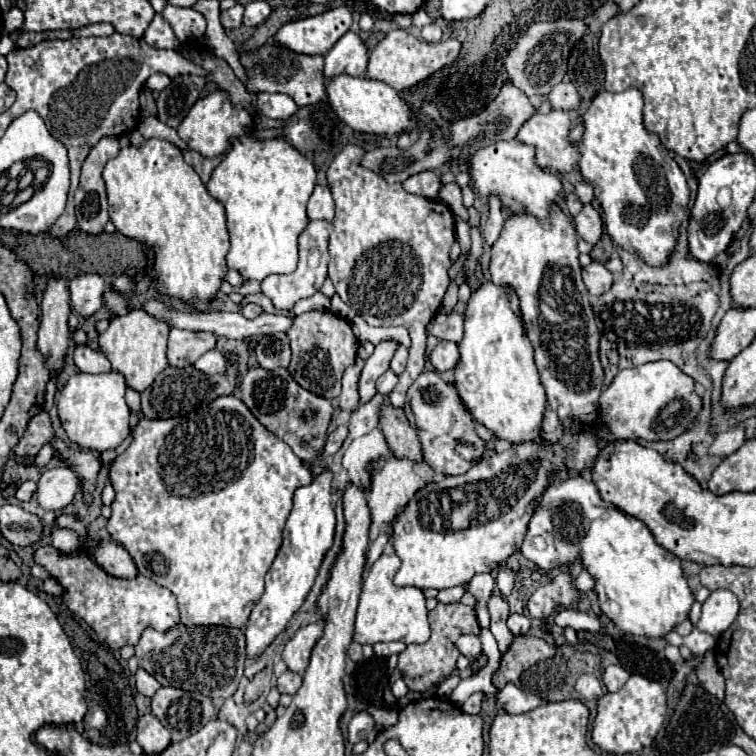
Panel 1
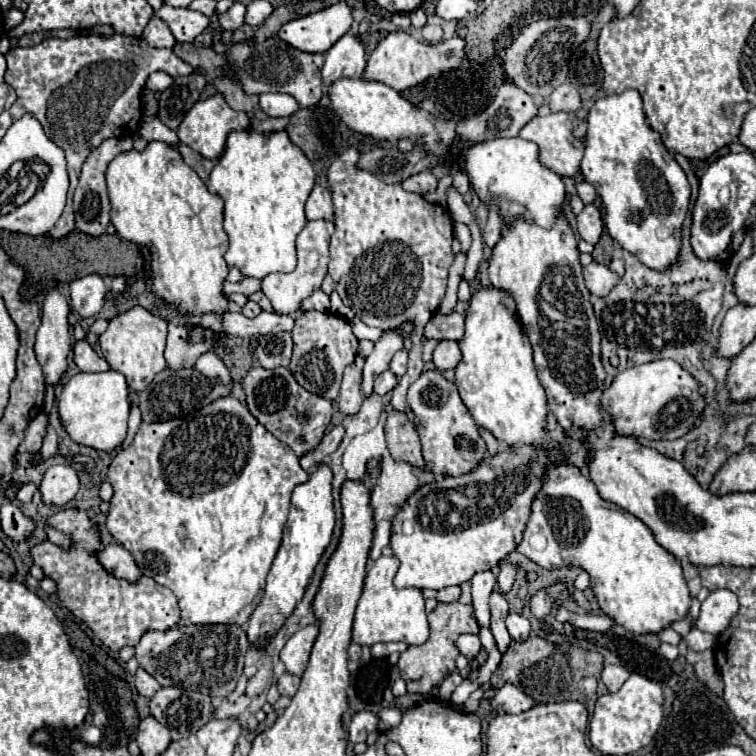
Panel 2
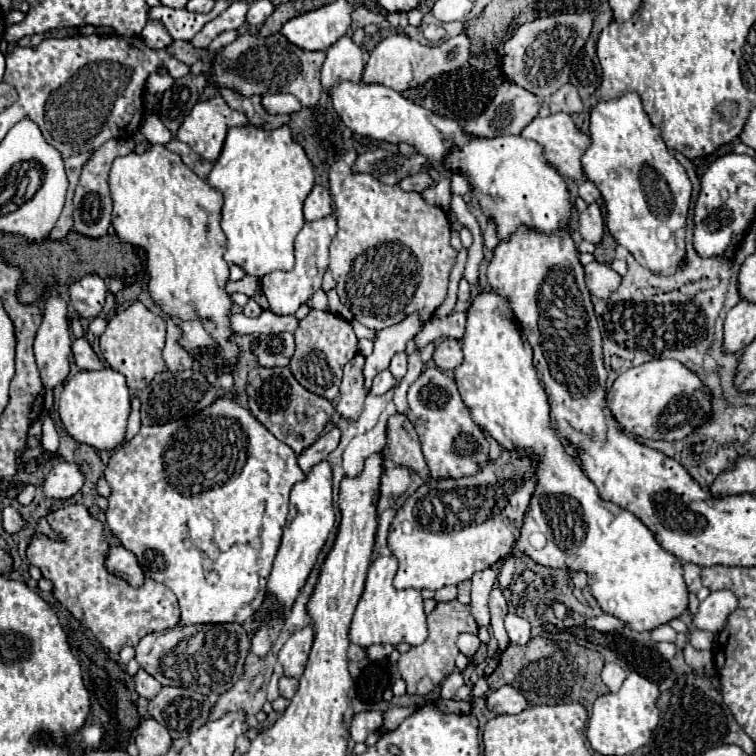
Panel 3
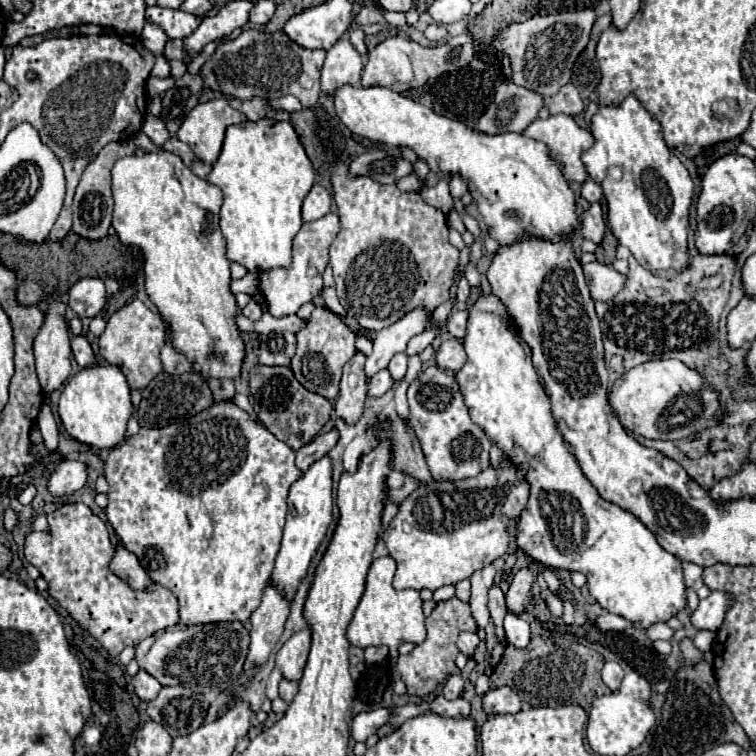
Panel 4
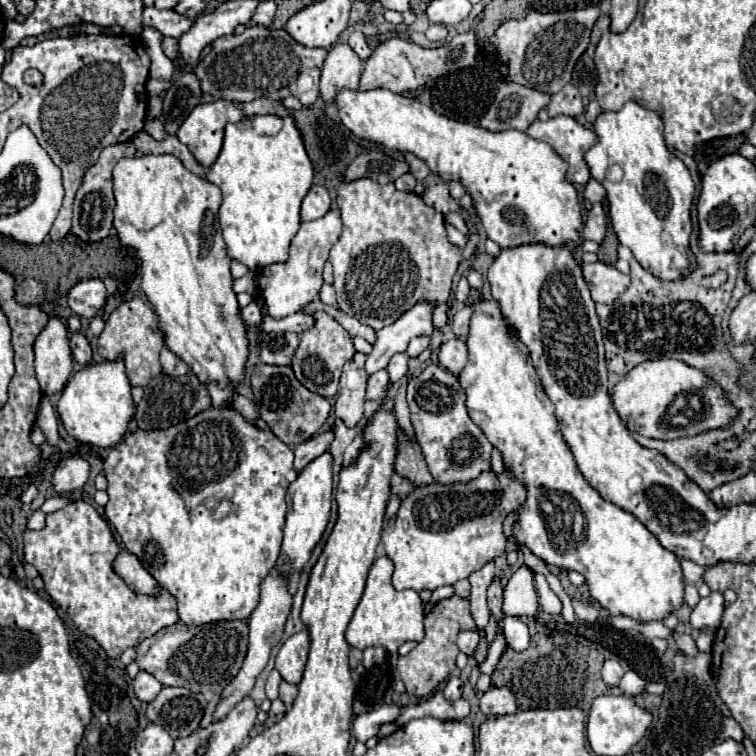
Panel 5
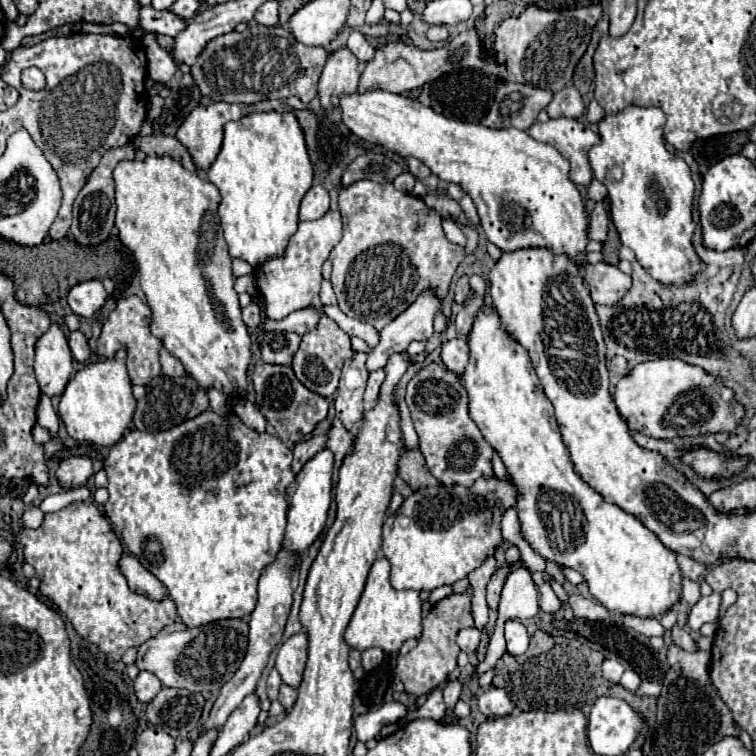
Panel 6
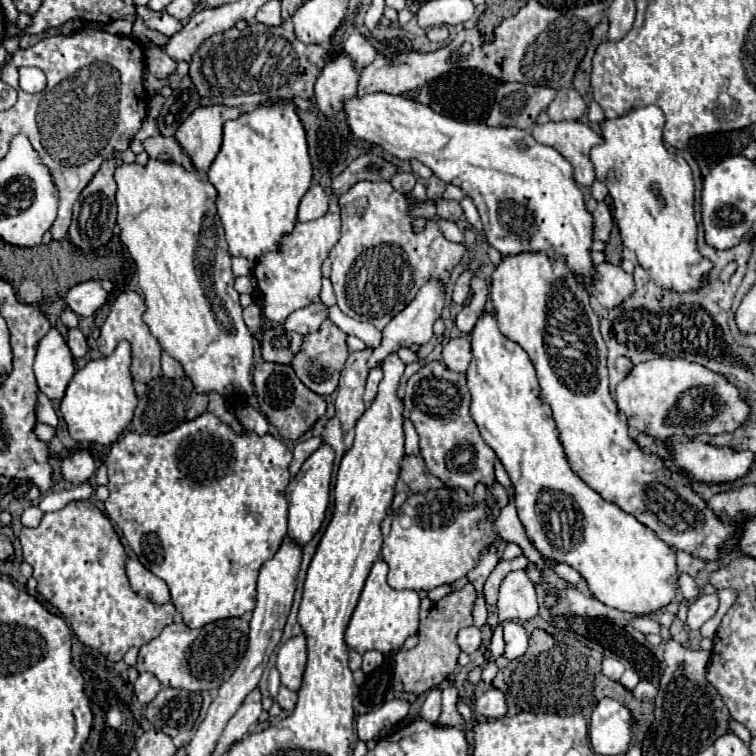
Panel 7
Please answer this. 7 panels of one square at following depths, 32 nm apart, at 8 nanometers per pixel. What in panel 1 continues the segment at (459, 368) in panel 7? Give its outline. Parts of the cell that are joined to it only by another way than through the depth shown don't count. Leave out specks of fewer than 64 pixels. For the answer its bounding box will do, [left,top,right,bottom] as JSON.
[430,342,460,372]

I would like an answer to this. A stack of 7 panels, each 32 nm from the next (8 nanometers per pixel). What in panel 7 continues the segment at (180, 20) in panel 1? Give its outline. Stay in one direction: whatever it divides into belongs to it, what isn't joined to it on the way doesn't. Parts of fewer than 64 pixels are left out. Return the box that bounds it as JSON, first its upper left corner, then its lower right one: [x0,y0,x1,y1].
[138,6,182,36]

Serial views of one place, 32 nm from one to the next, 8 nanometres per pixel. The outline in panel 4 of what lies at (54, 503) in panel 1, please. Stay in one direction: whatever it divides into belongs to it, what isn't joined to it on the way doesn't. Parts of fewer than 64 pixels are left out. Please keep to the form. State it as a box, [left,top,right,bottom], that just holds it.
[48,460,86,496]

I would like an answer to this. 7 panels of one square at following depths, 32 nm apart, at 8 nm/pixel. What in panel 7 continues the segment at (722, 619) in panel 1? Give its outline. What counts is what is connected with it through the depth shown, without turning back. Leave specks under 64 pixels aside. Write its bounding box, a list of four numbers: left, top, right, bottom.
[686,594,718,630]

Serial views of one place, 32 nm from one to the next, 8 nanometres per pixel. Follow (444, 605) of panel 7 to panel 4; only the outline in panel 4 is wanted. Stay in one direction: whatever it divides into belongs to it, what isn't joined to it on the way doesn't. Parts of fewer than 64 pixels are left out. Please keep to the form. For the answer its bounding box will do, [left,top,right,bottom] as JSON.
[398,596,478,696]

